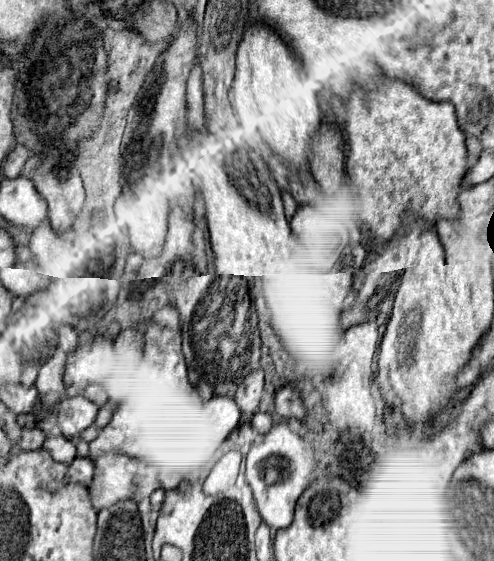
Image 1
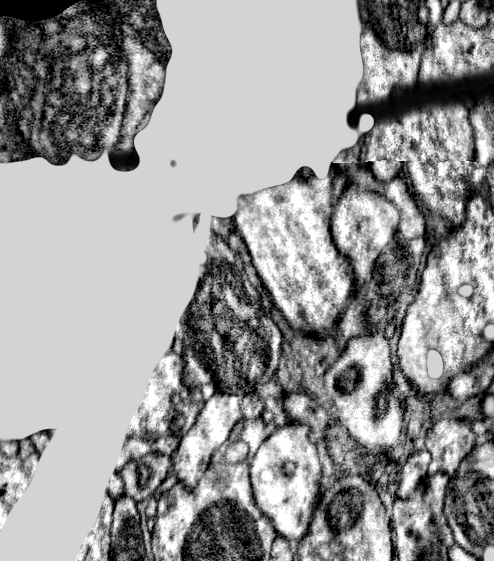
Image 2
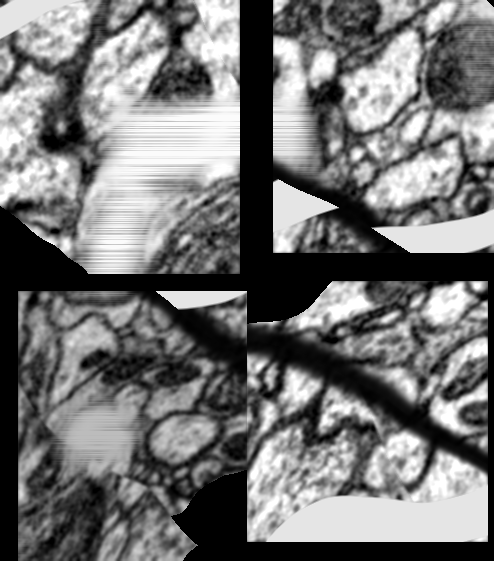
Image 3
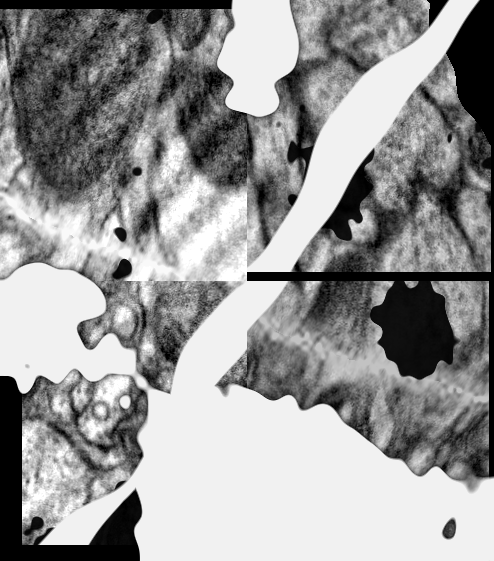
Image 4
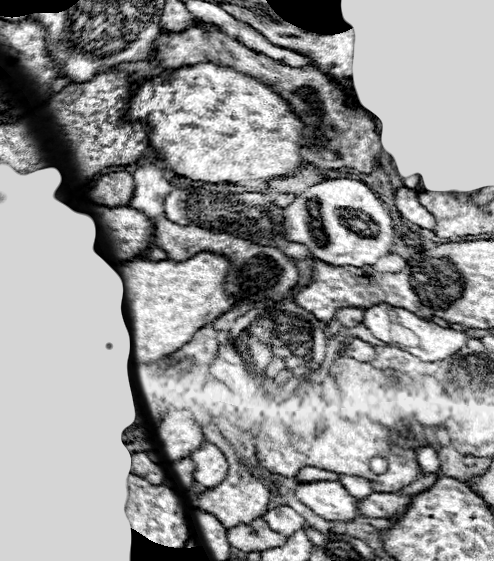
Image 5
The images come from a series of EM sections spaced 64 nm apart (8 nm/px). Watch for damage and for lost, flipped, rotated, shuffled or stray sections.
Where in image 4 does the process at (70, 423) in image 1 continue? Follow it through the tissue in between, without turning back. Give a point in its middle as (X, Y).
(61, 405)

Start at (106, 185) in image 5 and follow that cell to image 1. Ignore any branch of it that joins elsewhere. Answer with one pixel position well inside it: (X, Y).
(327, 156)

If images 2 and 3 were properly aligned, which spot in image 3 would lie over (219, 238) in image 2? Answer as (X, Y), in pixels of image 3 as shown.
(44, 318)

